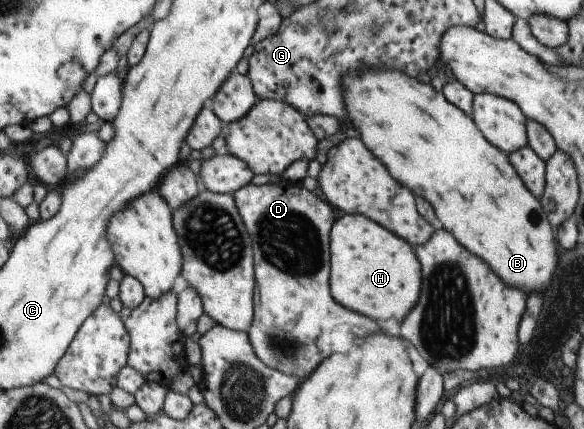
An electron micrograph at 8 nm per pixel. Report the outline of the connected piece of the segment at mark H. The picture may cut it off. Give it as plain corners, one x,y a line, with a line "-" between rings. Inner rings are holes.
345,214
334,221
329,234
329,291
336,303
356,313
368,315
374,321
402,321
418,299
420,279
420,265
406,241
402,241
400,237
392,235
390,231
361,214

